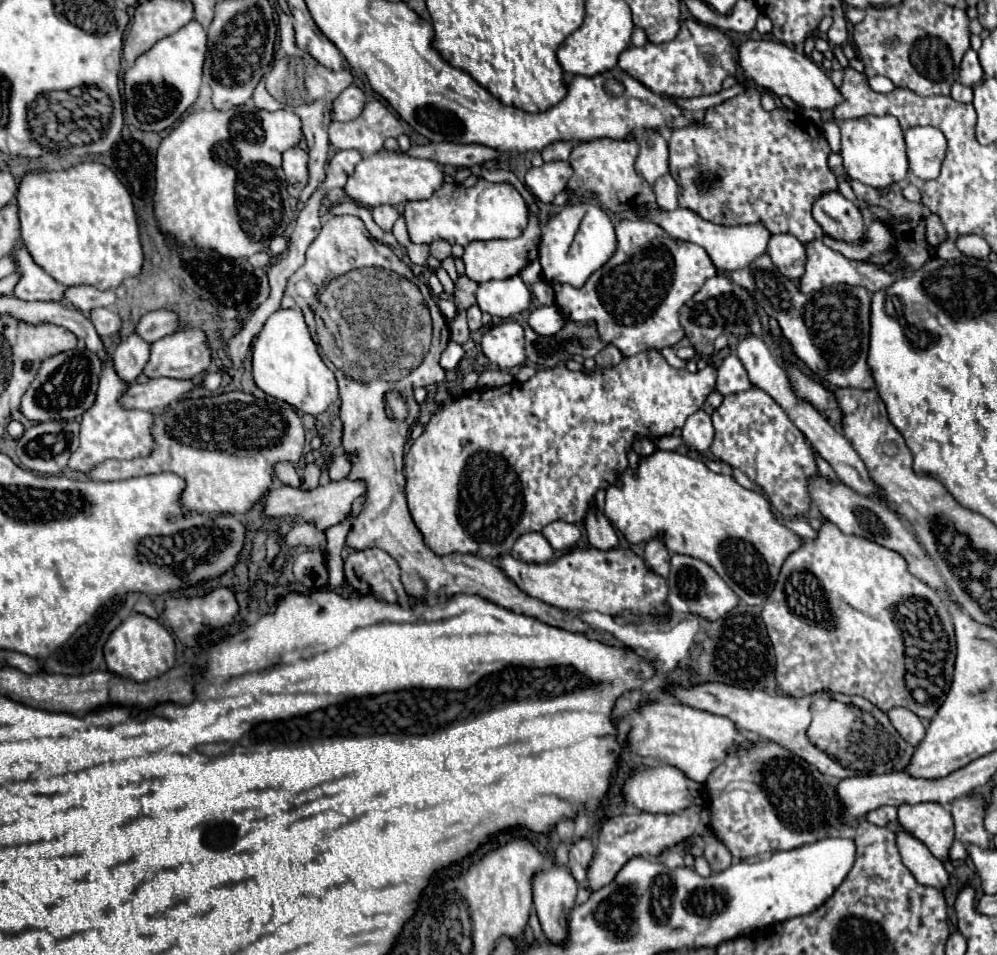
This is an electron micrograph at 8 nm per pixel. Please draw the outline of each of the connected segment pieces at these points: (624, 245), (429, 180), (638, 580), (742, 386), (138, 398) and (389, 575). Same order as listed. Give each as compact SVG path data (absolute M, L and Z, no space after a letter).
M647 219L621 221L615 227L617 233L617 251L615 255L597 271L581 289L573 289L571 285L561 285L555 295L555 303L559 311L573 321L597 321L597 329L601 329L601 337L611 341L625 357L637 355L647 349L671 347L683 339L683 329L679 325L679 309L693 293L697 293L705 279L715 277L717 269L709 259L707 251L699 245L679 241L669 237L659 225Z
M381 149L355 165L355 171L347 177L343 187L345 195L363 207L377 207L377 205L399 205L407 201L429 199L433 191L437 191L443 183L443 171L435 161L417 159L401 151L387 151Z
M573 547L549 563L527 563L515 559L511 553L497 557L499 569L529 597L561 609L585 609L599 613L619 613L621 609L657 609L661 619L667 617L667 583L661 575L651 571L643 557L633 549L613 547L607 551L595 547Z
M731 353L729 357L725 357L725 361L717 371L717 391L723 395L731 395L731 393L747 391L749 387L751 387L751 381L747 377L745 367L741 365L739 357Z
M167 377L149 379L145 383L129 383L123 395L119 397L119 405L123 409L141 411L163 409L165 405L181 399L189 389L193 389L191 381L173 381Z
M383 549L351 551L345 559L345 579L359 593L377 593L395 603L403 591L399 581L399 565Z

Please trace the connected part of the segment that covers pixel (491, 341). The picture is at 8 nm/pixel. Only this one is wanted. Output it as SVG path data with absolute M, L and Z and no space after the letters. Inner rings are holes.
M509 319L491 327L481 341L485 357L499 369L513 369L525 363L523 327Z

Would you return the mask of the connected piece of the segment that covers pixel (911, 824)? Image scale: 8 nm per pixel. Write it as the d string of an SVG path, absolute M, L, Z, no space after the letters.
M917 803L899 807L901 829L927 845L933 857L949 861L949 849L955 837L951 813L937 803Z

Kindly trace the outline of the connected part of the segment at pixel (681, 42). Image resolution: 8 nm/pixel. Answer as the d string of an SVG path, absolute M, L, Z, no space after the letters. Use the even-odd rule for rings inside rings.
M685 19L681 21L679 33L673 41L659 45L647 41L643 47L631 45L629 49L625 49L625 53L621 53L619 57L619 67L657 95L701 97L719 93L723 81L735 75L737 65L733 51L733 41L725 31L699 23L697 19Z

